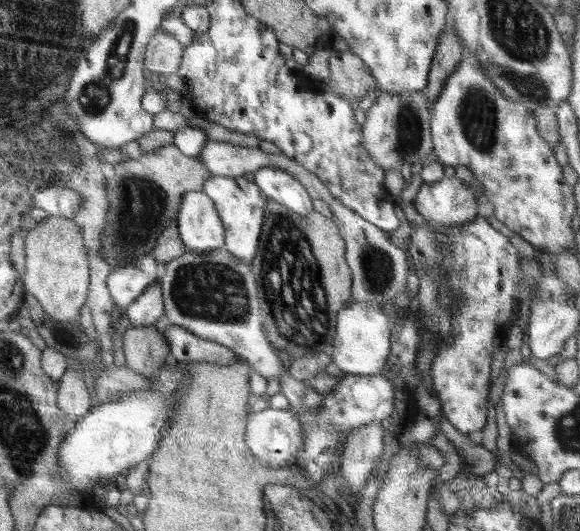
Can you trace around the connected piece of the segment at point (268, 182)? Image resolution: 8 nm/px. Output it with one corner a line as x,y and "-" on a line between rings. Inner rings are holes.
276,166
263,167
250,178
269,199
287,210
300,215
308,215
313,210
312,199
302,182
286,170

